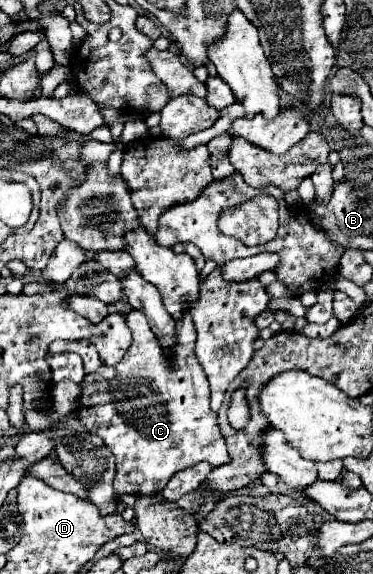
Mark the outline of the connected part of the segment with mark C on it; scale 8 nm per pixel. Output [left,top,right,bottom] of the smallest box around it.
[77,311,231,495]

